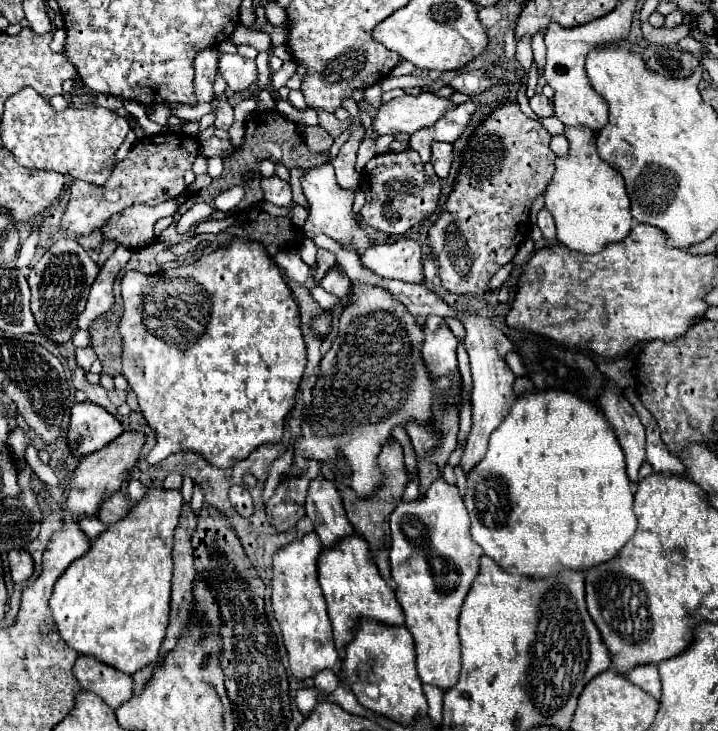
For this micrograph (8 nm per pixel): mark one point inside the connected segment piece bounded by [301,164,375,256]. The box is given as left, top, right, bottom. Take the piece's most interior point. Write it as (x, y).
(332, 213)

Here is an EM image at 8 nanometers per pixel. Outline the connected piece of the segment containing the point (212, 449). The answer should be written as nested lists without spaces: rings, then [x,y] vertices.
[[[233,238],[231,246],[215,250],[197,260],[197,280],[191,278],[169,278],[167,272],[145,276],[137,270],[129,270],[121,280],[121,294],[125,302],[125,314],[121,318],[121,336],[123,336],[123,376],[127,378],[131,390],[139,398],[141,414],[145,416],[147,424],[155,430],[157,446],[147,454],[147,462],[159,464],[163,458],[175,452],[191,450],[201,454],[209,464],[217,468],[231,468],[237,460],[247,458],[257,446],[261,444],[275,444],[283,438],[283,422],[289,410],[295,406],[295,394],[303,376],[303,368],[307,362],[307,350],[303,342],[303,334],[299,328],[299,308],[297,302],[285,284],[279,266],[269,260],[265,248],[261,244],[253,244],[247,240]]]

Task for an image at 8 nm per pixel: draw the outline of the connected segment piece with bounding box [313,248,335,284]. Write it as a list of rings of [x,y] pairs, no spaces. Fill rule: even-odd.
[[[319,250],[317,252],[317,266],[315,266],[315,274],[313,274],[313,282],[315,284],[321,284],[321,280],[323,280],[323,276],[327,274],[327,270],[329,268],[333,268],[333,264],[335,264],[335,256],[331,254],[331,252],[327,252],[327,250]]]

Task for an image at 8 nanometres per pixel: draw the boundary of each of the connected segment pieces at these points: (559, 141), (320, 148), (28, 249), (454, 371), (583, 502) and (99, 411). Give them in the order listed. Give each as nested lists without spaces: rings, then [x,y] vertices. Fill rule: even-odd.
[[[553,136],[551,138],[551,150],[557,154],[557,156],[565,156],[569,152],[569,144],[567,144],[567,138],[565,136]]]
[[[307,126],[305,134],[303,134],[303,140],[305,140],[305,146],[309,148],[309,152],[313,152],[313,154],[323,154],[333,144],[333,138],[321,126]]]
[[[33,228],[31,236],[21,244],[21,250],[19,250],[19,256],[17,256],[17,262],[15,262],[15,268],[27,268],[29,262],[33,260],[35,256],[35,248],[37,248],[37,240],[39,240],[39,232],[37,228]]]
[[[429,316],[425,322],[425,342],[423,342],[423,362],[431,376],[459,376],[457,350],[459,340],[449,330],[447,322],[439,316]]]
[[[563,390],[523,394],[521,398],[515,400],[509,416],[491,434],[487,456],[467,476],[465,506],[467,506],[467,512],[471,516],[471,536],[483,548],[483,552],[491,560],[495,560],[503,570],[507,570],[509,574],[519,574],[519,576],[529,576],[529,578],[557,576],[557,572],[561,572],[561,568],[585,572],[597,564],[603,564],[605,560],[613,560],[615,556],[619,556],[621,548],[633,538],[633,534],[637,530],[637,518],[633,512],[631,482],[629,482],[627,472],[625,472],[625,460],[623,460],[621,446],[617,444],[615,432],[609,428],[609,422],[605,420],[605,416],[595,406],[591,406],[585,400],[577,400],[577,396],[563,392]]]
[[[81,402],[71,408],[67,446],[75,458],[81,458],[101,450],[121,432],[121,422],[105,408],[91,402]]]

